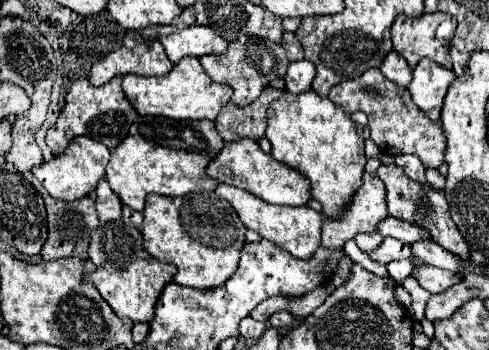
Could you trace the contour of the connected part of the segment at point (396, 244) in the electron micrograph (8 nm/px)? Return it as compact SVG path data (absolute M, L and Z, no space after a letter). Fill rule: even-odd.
M386 237L384 243L370 253L370 257L382 265L390 263L390 261L396 261L396 259L410 259L412 257L412 249L408 243L400 241L400 239L394 239L394 237Z

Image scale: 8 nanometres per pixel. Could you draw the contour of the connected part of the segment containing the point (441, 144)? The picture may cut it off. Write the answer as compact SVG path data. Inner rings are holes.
M368 69L362 77L352 79L352 81L344 81L344 85L336 85L336 89L332 89L328 99L334 105L338 105L340 109L344 109L346 113L350 113L350 111L364 111L366 115L370 115L370 123L368 123L370 137L384 153L388 153L388 145L390 145L390 151L394 155L400 155L400 153L416 155L426 169L438 169L444 163L446 137L444 137L440 121L430 121L414 105L414 101L410 99L408 89L388 81L380 73L380 69ZM366 85L376 87L378 93L376 95L368 95L364 91Z

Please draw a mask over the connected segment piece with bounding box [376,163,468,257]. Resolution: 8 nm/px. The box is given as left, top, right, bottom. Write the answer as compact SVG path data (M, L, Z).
M394 163L380 165L376 173L382 177L382 181L386 185L386 191L388 191L388 195L386 195L386 199L388 199L388 211L390 211L392 217L400 217L404 221L416 223L420 227L426 227L432 233L432 237L434 237L434 241L438 245L442 245L444 249L448 249L452 253L460 253L460 257L468 257L468 245L466 245L464 237L460 235L458 227L454 225L454 221L450 219L448 203L446 203L446 197L444 197L442 191L436 191L430 185L414 183Z

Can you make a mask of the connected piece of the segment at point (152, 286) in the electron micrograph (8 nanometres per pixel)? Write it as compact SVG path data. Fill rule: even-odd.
M124 221L100 223L90 235L88 257L96 265L96 271L90 275L90 281L96 285L100 295L108 301L116 315L136 321L152 321L154 307L166 283L176 275L176 267L170 263L160 263L152 259L142 247L142 233L136 227L126 225Z

